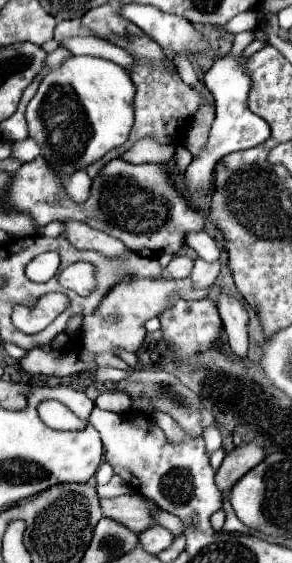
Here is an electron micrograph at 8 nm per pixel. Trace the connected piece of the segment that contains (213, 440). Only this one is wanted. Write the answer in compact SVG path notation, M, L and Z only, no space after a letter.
M205 428L205 434L203 434L203 440L205 440L205 448L209 452L209 456L221 448L221 434L217 428Z

